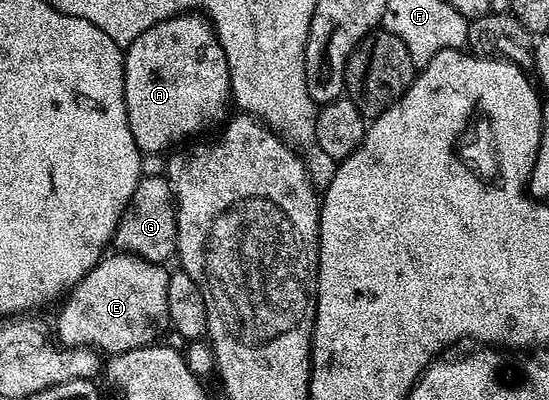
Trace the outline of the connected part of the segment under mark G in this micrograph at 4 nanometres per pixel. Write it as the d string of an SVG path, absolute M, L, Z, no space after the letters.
M145 175L138 182L134 194L128 200L126 210L116 227L114 244L121 253L141 256L152 264L164 264L177 255L176 247L176 201L172 185L163 175Z

